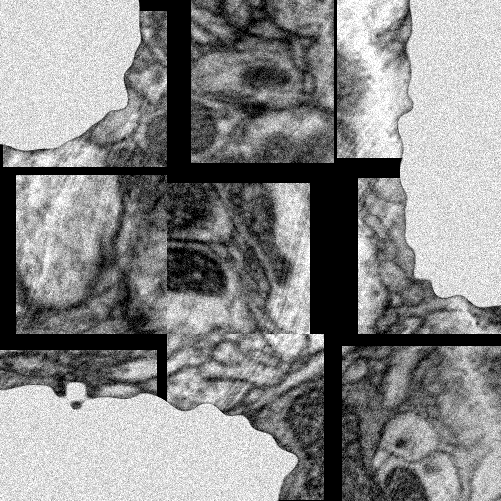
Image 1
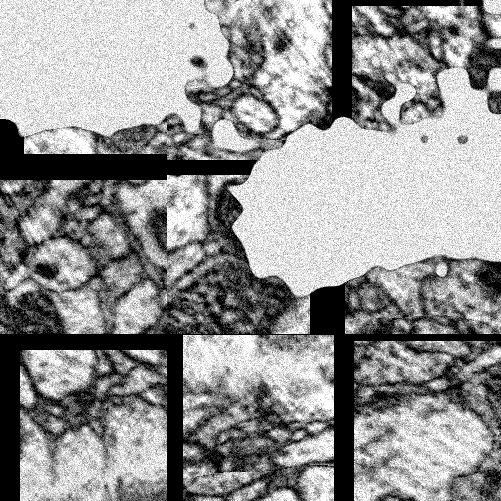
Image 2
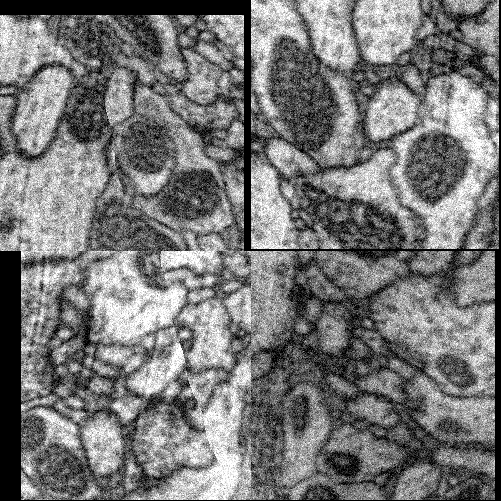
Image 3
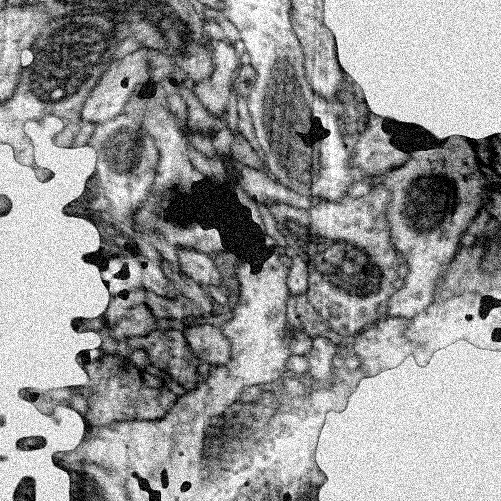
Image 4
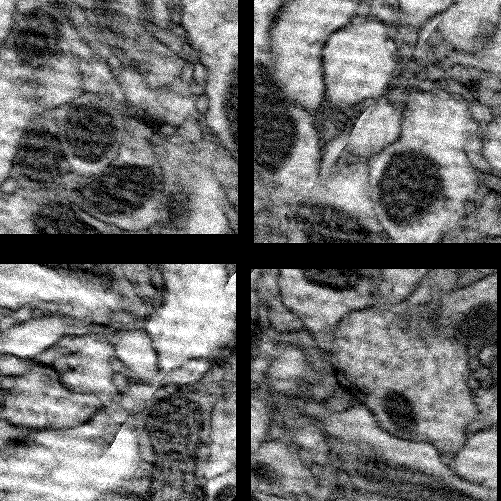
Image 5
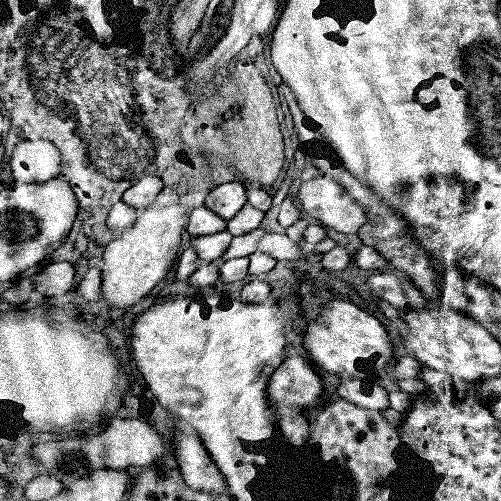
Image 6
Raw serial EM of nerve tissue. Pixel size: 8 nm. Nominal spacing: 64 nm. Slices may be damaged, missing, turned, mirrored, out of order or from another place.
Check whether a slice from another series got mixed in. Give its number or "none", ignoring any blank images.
6

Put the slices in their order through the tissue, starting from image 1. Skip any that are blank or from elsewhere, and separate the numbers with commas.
1, 2, 5, 3, 4

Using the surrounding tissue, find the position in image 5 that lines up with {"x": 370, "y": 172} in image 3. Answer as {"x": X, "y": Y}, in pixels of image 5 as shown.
{"x": 346, "y": 176}

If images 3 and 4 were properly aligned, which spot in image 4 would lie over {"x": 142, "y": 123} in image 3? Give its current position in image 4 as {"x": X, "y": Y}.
{"x": 127, "y": 123}

